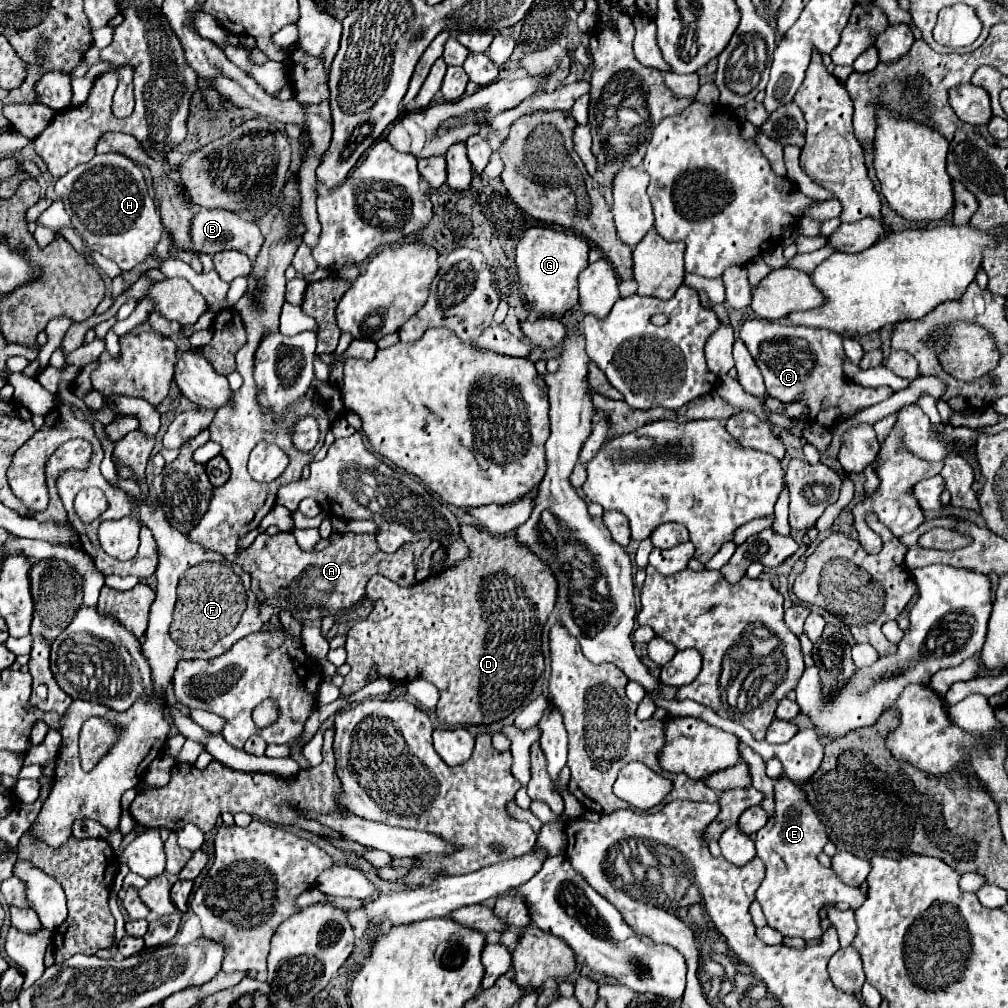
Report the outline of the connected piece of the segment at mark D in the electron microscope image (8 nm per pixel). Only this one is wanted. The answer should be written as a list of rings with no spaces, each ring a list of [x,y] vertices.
[[[462,526],[460,528],[460,536],[464,540],[464,544],[468,546],[468,558],[464,558],[464,562],[456,562],[456,566],[446,568],[440,574],[432,574],[428,576],[424,582],[418,582],[412,588],[402,588],[398,584],[394,584],[392,580],[376,574],[368,580],[366,584],[366,598],[372,602],[372,612],[368,614],[366,620],[356,622],[348,636],[346,636],[346,652],[348,652],[348,664],[350,664],[350,674],[344,678],[344,684],[340,688],[342,696],[354,694],[360,688],[364,688],[366,684],[370,684],[370,672],[376,670],[378,678],[388,678],[392,682],[398,684],[406,684],[406,682],[414,682],[418,678],[424,678],[428,682],[432,682],[438,690],[440,690],[440,702],[436,706],[436,716],[442,724],[492,724],[498,720],[504,720],[506,716],[510,716],[516,708],[522,706],[522,702],[528,698],[528,694],[532,692],[536,680],[540,678],[542,670],[544,670],[544,656],[542,656],[542,626],[546,624],[550,612],[554,610],[556,604],[556,578],[552,576],[550,568],[538,560],[530,550],[522,548],[516,544],[514,536],[492,536],[486,530],[474,528],[474,526]]]

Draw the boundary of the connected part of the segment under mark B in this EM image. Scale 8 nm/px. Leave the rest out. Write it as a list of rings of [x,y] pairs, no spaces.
[[[198,208],[192,218],[190,234],[192,234],[196,252],[216,254],[222,250],[240,250],[240,252],[248,254],[252,260],[258,256],[262,242],[264,242],[264,236],[254,222],[248,222],[248,220],[240,218],[236,212],[230,212],[224,208]]]

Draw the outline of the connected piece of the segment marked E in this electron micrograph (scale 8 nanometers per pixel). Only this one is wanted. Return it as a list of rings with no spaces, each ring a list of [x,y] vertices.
[[[782,778],[776,782],[776,816],[758,832],[756,838],[756,852],[758,858],[766,866],[766,876],[756,892],[756,900],[760,902],[764,916],[768,920],[768,926],[776,928],[784,936],[798,936],[804,940],[814,940],[822,936],[822,928],[818,912],[824,904],[824,900],[838,900],[834,902],[848,902],[850,906],[860,906],[864,902],[864,896],[858,888],[842,884],[830,868],[822,868],[816,860],[816,856],[822,852],[822,846],[826,844],[826,828],[816,818],[814,808],[808,804],[806,794],[800,786],[790,782],[788,778]]]

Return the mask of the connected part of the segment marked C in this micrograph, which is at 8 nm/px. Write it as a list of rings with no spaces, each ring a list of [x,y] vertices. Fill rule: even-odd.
[[[746,320],[740,328],[740,338],[748,346],[748,352],[756,360],[768,396],[784,402],[800,402],[808,408],[808,422],[822,428],[832,428],[836,420],[850,416],[860,408],[878,404],[894,394],[894,390],[864,388],[860,384],[848,382],[844,374],[844,348],[842,338],[830,330],[814,330],[804,326],[786,326],[768,320]]]

